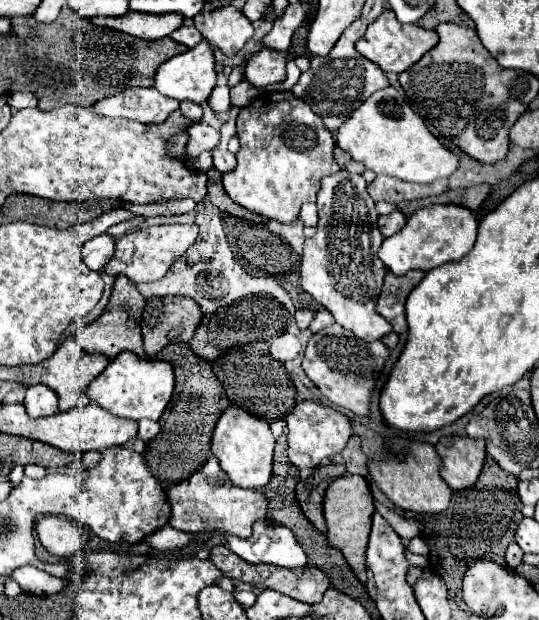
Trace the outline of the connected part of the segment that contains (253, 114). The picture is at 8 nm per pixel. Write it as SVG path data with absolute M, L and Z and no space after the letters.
M266 92L250 102L238 114L236 134L242 146L236 152L236 168L222 174L224 190L236 204L270 220L296 220L304 202L316 202L320 180L340 170L332 156L332 134L324 128L320 116L292 92Z

